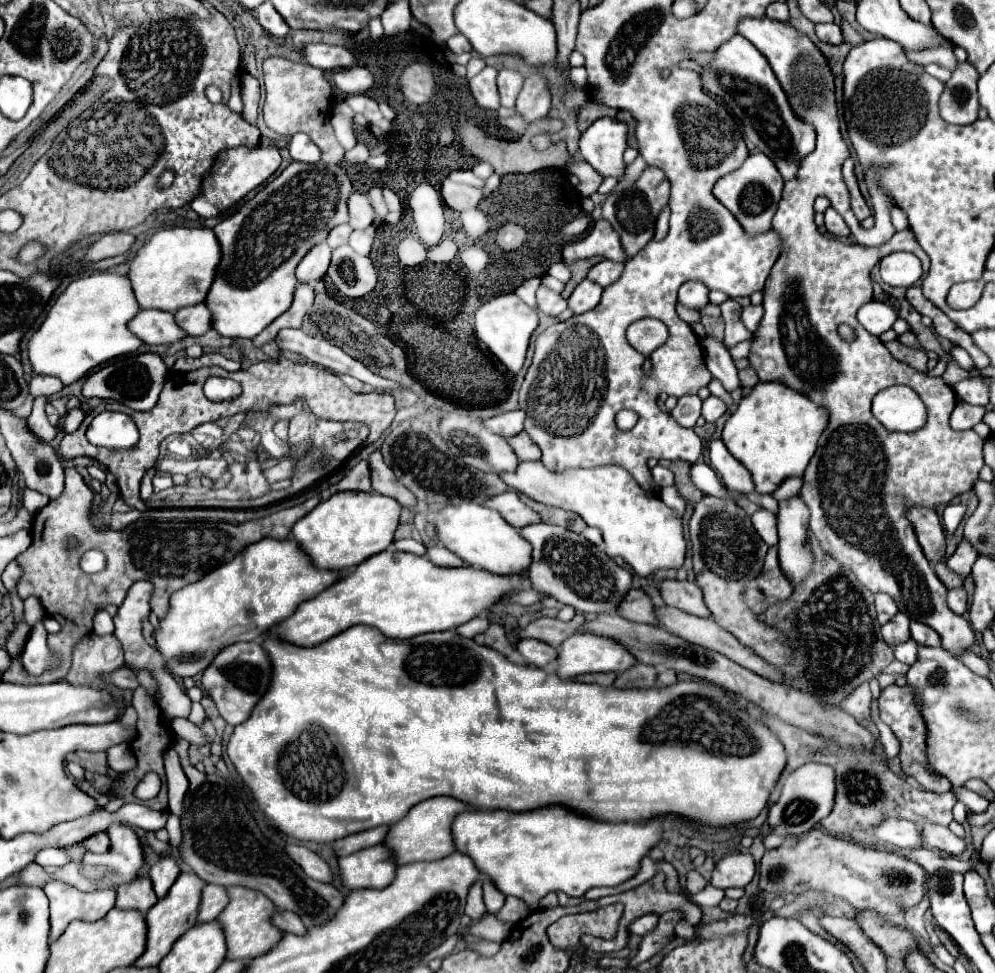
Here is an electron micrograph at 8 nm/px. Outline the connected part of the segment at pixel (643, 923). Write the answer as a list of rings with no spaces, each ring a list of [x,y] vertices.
[[[646,914],[629,924],[629,932],[631,932],[631,934],[637,934],[637,936],[645,936],[649,930],[655,928],[658,920],[659,917],[656,914]]]

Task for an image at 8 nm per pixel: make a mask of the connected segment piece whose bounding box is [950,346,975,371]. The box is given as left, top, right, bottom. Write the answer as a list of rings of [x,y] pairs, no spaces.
[[[954,346],[950,350],[950,354],[953,359],[959,364],[959,366],[965,370],[971,371],[975,369],[975,364],[969,354],[961,347]]]

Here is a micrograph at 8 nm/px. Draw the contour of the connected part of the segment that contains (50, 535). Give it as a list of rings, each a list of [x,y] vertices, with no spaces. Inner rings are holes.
[[[65,468],[65,490],[63,494],[49,502],[37,516],[31,528],[31,546],[17,556],[17,562],[23,570],[17,592],[21,598],[37,596],[47,610],[61,624],[59,634],[49,636],[49,648],[59,658],[59,666],[47,670],[41,676],[29,676],[19,662],[19,656],[13,660],[11,668],[3,672],[5,682],[13,684],[49,684],[63,680],[69,672],[69,652],[85,632],[91,632],[93,616],[103,610],[105,604],[121,606],[129,588],[137,580],[149,580],[155,588],[151,594],[151,608],[161,618],[167,612],[169,596],[205,576],[205,568],[197,564],[197,556],[185,548],[181,540],[181,528],[173,528],[173,522],[133,522],[123,530],[97,532],[89,522],[89,510],[93,501],[93,492],[89,486],[83,486],[83,478],[75,468]],[[75,536],[79,548],[75,552],[65,550],[65,538]],[[87,550],[101,550],[107,558],[107,566],[99,574],[85,574],[79,568],[79,560]]]

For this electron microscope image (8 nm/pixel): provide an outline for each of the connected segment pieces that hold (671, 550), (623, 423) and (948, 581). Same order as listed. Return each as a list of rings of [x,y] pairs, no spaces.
[[[521,462],[515,472],[503,472],[501,478],[521,494],[547,506],[575,512],[589,526],[599,528],[601,534],[605,534],[605,552],[611,558],[621,556],[639,576],[683,566],[687,542],[683,538],[681,520],[677,520],[673,510],[657,496],[647,496],[621,466],[597,466],[553,474],[541,462]]]
[[[621,410],[619,414],[617,414],[617,426],[621,428],[621,430],[629,430],[629,428],[633,428],[635,426],[635,422],[637,422],[637,414],[633,412],[633,410]]]
[[[939,562],[939,564],[935,566],[935,572],[937,572],[939,580],[941,580],[947,588],[955,588],[955,586],[961,586],[961,584],[965,582],[965,576],[949,570],[949,568],[945,566],[945,562]]]

